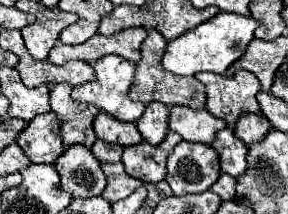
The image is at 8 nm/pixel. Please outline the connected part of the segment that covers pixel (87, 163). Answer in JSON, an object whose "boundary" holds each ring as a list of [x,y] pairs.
{"boundary":[[[68,146],[54,166],[60,174],[62,190],[72,194],[72,198],[100,196],[106,186],[100,160],[86,146]]]}

